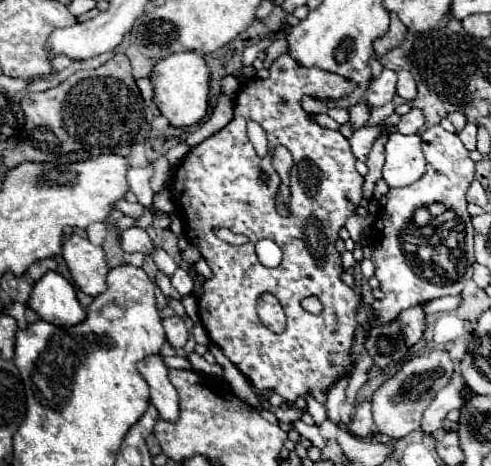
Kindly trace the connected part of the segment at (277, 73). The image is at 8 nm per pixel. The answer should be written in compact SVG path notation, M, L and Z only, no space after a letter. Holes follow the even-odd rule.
M289 55L277 57L277 59L271 63L271 75L269 75L267 79L249 79L249 81L245 81L245 83L241 85L241 89L239 89L239 93L237 93L237 97L235 97L233 119L229 121L229 125L225 125L221 131L217 131L215 135L211 135L209 139L205 139L203 143L199 143L197 147L191 149L191 151L187 153L187 157L181 161L181 165L175 169L175 177L173 177L173 183L171 183L173 197L175 197L175 205L177 205L177 209L181 209L181 215L185 217L185 223L187 223L185 237L187 237L189 243L193 243L193 245L201 251L203 259L205 259L205 261L209 263L209 267L213 269L213 277L203 283L203 295L199 297L199 315L201 315L201 321L203 321L203 327L205 327L207 335L211 337L211 341L213 341L217 347L223 349L223 353L229 357L229 361L231 361L245 377L249 377L251 383L253 383L263 395L267 395L269 391L275 391L275 393L279 393L281 397L285 397L289 403L293 403L299 395L305 395L307 391L313 391L315 399L317 399L319 403L325 403L325 399L327 399L325 391L327 391L345 371L351 369L351 361L335 361L335 359L337 359L337 357L347 357L347 353L349 353L349 349L351 349L353 333L355 333L355 327L357 327L355 315L357 315L359 297L353 293L351 287L347 287L347 285L339 279L339 273L343 271L343 267L341 267L341 259L339 259L341 255L339 255L337 249L335 249L335 241L339 239L339 229L345 225L347 217L359 207L359 203L361 203L361 199L363 199L363 177L355 171L355 155L353 155L351 149L349 149L349 141L347 141L339 131L329 131L329 129L323 129L323 127L319 127L317 123L309 121L309 113L305 113L299 103L301 103L301 97L303 97L303 95L309 95L309 97L315 97L315 99L323 99L323 97L327 97L327 99L343 97L343 95L347 95L349 91L353 91L353 87L355 87L355 85L353 85L351 81L347 81L347 79L335 75L335 73L327 73L327 71L323 71L323 69L307 69L307 67L301 67L301 65L299 65L295 59L291 59ZM249 121L257 121L257 123L263 127L263 131L267 133L269 153L267 153L265 157L257 157L257 155L255 155L253 143L251 143L249 137L247 137L247 123L249 123ZM277 145L285 145L285 147L291 151L293 161L295 161L293 167L291 167L291 171L289 171L291 201L289 201L289 205L287 205L287 209L289 209L289 215L287 215L287 217L283 217L281 213L277 213L277 207L275 207L275 205L277 205L275 199L277 199L277 193L279 193L279 183L281 183L281 179L279 179L279 173L277 173L277 171L273 169L273 165L271 165L271 157L273 157L273 149L275 149ZM261 169L267 171L267 175L269 175L269 183L267 183L267 185L263 185L263 183L259 181L259 171L261 171ZM215 227L227 227L227 229L231 229L233 233L243 233L243 235L249 237L249 243L245 243L245 245L229 245L229 243L225 243L225 241L219 241L219 239L215 237L215 233L213 233ZM259 239L273 239L273 241L281 247L281 251L283 251L283 261L281 261L279 267L269 269L269 267L263 267L263 265L259 263L259 259L257 259L257 255L255 255L255 243L257 243ZM263 293L271 293L271 295L275 295L279 301L283 301L283 311L285 311L285 315L287 315L287 327L285 327L285 331L283 331L281 335L271 333L269 329L265 329L265 325L263 325L263 323L259 321L259 317L257 317L257 299L259 299ZM307 295L317 295L317 297L321 299L321 303L323 303L323 313L321 313L321 315L311 315L311 313L303 311L301 299L307 297Z

